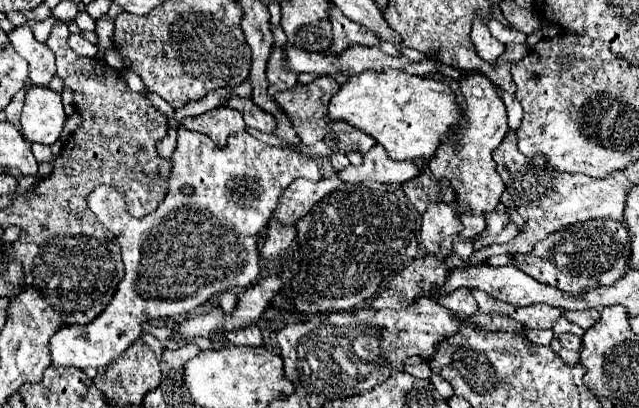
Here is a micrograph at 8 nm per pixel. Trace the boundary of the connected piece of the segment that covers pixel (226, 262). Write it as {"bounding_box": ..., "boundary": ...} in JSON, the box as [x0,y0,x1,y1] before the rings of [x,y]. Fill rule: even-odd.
{"bounding_box":[49,127,323,369],"boundary":[[[179,127],[179,129],[177,129],[177,149],[175,149],[175,153],[173,153],[173,171],[171,171],[171,175],[169,175],[169,179],[167,179],[169,189],[167,189],[165,199],[159,203],[159,207],[157,207],[153,213],[149,213],[149,215],[145,215],[145,217],[141,217],[141,219],[131,217],[131,215],[123,209],[123,195],[119,195],[117,191],[113,191],[109,185],[99,185],[99,187],[89,195],[89,207],[91,207],[91,211],[99,217],[99,221],[101,221],[101,223],[115,235],[115,239],[119,241],[119,245],[121,245],[121,257],[123,257],[123,263],[125,263],[125,275],[123,275],[123,279],[119,281],[117,291],[115,291],[111,303],[105,307],[105,311],[103,311],[101,315],[97,315],[97,317],[95,317],[91,323],[87,323],[87,325],[69,325],[69,327],[61,327],[61,329],[51,337],[51,341],[49,341],[51,365],[53,365],[53,367],[77,367],[77,369],[87,369],[87,367],[95,367],[95,369],[97,369],[97,367],[103,367],[103,365],[111,363],[117,355],[121,355],[127,347],[131,347],[131,345],[141,337],[141,323],[143,323],[143,321],[147,321],[147,319],[175,319],[175,317],[181,317],[181,315],[185,315],[185,313],[189,313],[189,311],[195,311],[199,305],[207,303],[207,301],[211,299],[211,295],[215,295],[215,293],[227,291],[229,287],[241,287],[241,289],[245,289],[245,287],[253,285],[253,283],[257,281],[257,275],[259,275],[259,253],[257,253],[255,237],[257,237],[259,231],[267,225],[267,219],[269,219],[271,211],[275,209],[275,203],[277,203],[277,199],[279,199],[279,193],[281,193],[285,187],[289,187],[289,183],[291,183],[293,179],[297,179],[297,177],[311,179],[311,181],[321,181],[321,179],[323,179],[323,175],[319,173],[319,167],[317,167],[315,159],[311,159],[311,157],[307,157],[307,155],[303,155],[303,153],[291,151],[291,149],[271,147],[271,145],[267,145],[267,143],[255,139],[255,137],[249,135],[247,131],[231,133],[231,135],[227,137],[227,143],[225,143],[223,147],[219,147],[219,145],[215,145],[215,143],[211,141],[211,137],[207,137],[205,133],[189,131],[189,129],[185,129],[185,127]],[[183,185],[191,185],[191,187],[195,189],[195,193],[193,193],[193,195],[183,195],[183,193],[181,193],[181,187],[183,187]]]}

